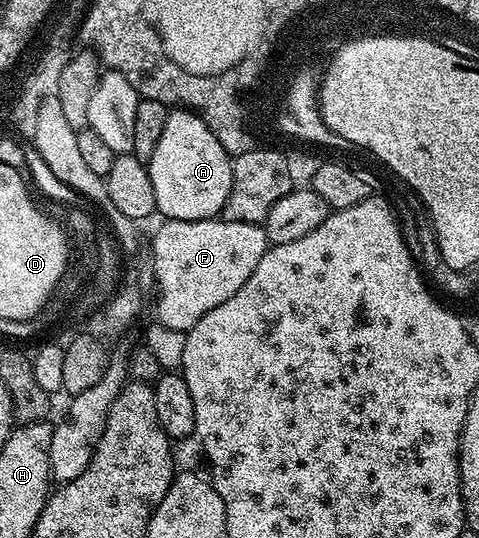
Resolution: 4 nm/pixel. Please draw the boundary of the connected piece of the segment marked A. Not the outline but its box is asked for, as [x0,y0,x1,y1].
[146,107,232,221]

